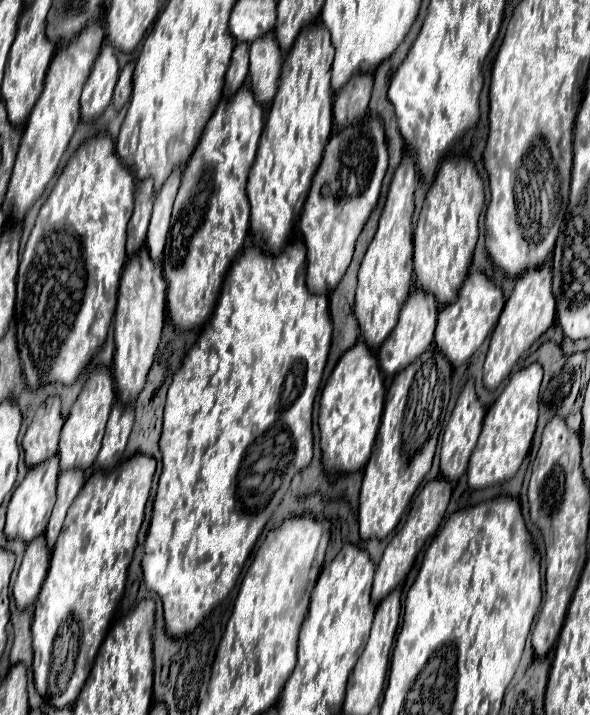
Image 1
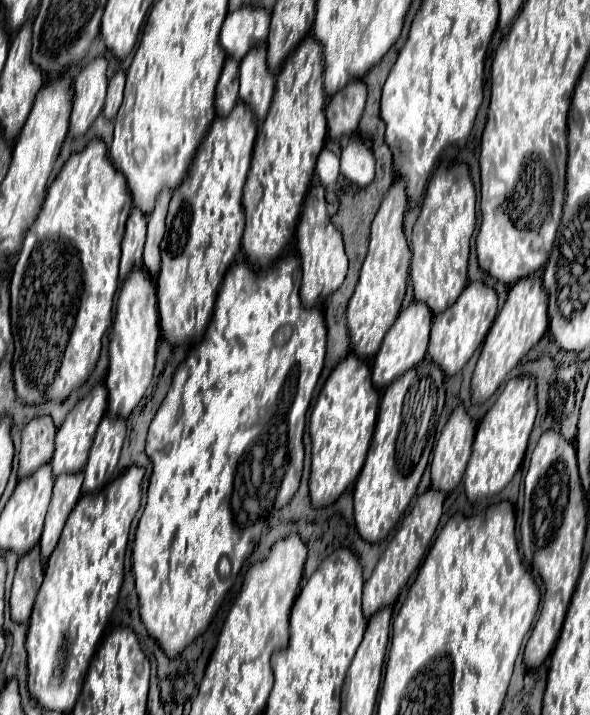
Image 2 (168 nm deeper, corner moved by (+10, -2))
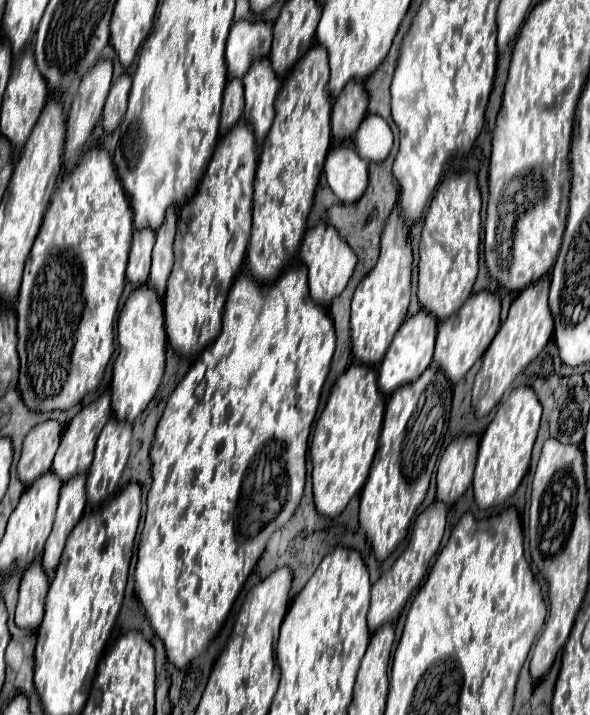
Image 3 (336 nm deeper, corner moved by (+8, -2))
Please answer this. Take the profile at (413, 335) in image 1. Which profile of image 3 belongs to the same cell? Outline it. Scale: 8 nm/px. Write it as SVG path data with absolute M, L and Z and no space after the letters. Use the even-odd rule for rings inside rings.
M420 310L418 314L410 316L400 330L396 332L382 364L380 364L380 372L378 372L378 388L384 394L392 394L396 388L414 382L432 362L432 352L434 352L434 340L436 340L436 326L438 320L434 314Z

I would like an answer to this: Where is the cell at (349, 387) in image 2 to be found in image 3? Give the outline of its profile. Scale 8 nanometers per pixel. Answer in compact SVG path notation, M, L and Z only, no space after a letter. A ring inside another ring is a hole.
M366 364L348 366L330 390L330 398L316 422L310 446L313 499L322 516L338 516L350 498L362 490L378 446L382 416L384 396L376 386L376 370Z

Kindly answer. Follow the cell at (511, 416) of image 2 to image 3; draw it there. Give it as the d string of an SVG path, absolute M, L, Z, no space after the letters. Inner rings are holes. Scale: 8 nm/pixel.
M528 386L514 388L510 396L498 404L494 420L488 424L486 432L482 434L478 462L474 470L472 488L478 508L484 510L488 506L502 504L508 496L516 492L520 480L524 478L530 466L530 454L540 426L540 414L542 414L542 406L534 390Z

